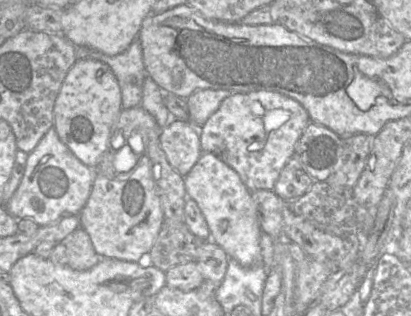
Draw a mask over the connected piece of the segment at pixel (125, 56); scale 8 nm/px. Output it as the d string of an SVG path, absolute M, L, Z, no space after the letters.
M138 38L134 39L128 49L121 54L109 56L91 49L89 56L107 64L114 73L121 90L122 109L141 105L143 83L147 73Z

